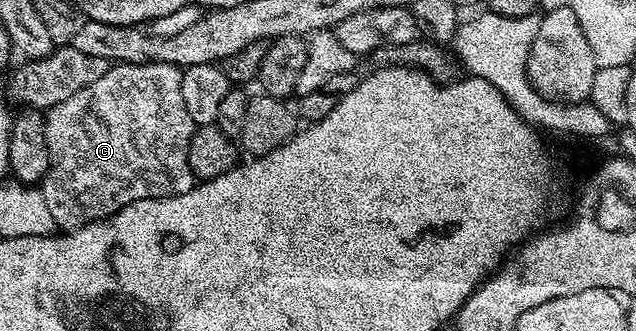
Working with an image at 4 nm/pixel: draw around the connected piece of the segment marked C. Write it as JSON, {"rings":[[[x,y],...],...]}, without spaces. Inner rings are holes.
{"rings":[[[119,63],[109,66],[106,73],[102,73],[102,77],[98,77],[98,81],[94,81],[94,85],[90,85],[86,89],[78,89],[78,93],[74,93],[74,97],[69,97],[66,101],[62,101],[62,105],[54,105],[47,108],[44,120],[46,121],[46,145],[48,146],[48,152],[50,153],[50,165],[48,171],[45,173],[42,180],[42,190],[46,197],[46,206],[50,208],[50,217],[54,217],[57,228],[64,231],[72,231],[76,227],[81,227],[87,223],[93,223],[96,219],[105,219],[108,215],[113,215],[121,211],[126,205],[130,205],[134,201],[142,201],[143,199],[157,199],[158,197],[170,197],[171,195],[177,195],[178,193],[186,193],[194,185],[194,176],[190,169],[190,163],[188,161],[188,145],[190,143],[190,137],[196,132],[197,123],[190,117],[190,113],[186,113],[186,104],[182,101],[182,71],[181,68],[168,63]]]}

